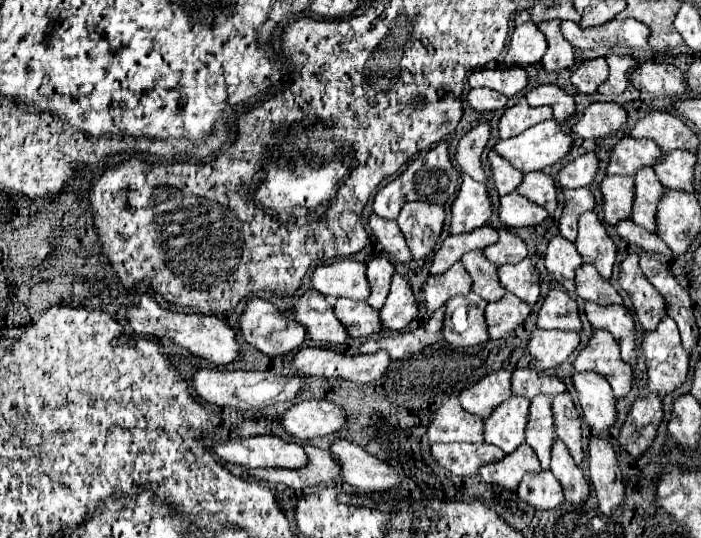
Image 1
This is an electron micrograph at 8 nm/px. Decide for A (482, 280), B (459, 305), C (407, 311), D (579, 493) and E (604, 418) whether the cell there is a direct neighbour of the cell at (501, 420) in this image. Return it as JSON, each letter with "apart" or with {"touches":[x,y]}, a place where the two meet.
{"A":"apart","B":"apart","C":"apart","D":"apart","E":"apart"}

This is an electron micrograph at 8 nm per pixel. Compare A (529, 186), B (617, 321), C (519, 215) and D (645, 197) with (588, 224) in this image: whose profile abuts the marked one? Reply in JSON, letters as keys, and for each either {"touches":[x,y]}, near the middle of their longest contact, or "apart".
{"A":"apart","B":"apart","C":"apart","D":"apart"}

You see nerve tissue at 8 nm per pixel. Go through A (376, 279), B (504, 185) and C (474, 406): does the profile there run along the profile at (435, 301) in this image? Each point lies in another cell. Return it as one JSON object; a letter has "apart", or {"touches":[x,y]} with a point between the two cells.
{"A":"apart","B":"apart","C":"apart"}

